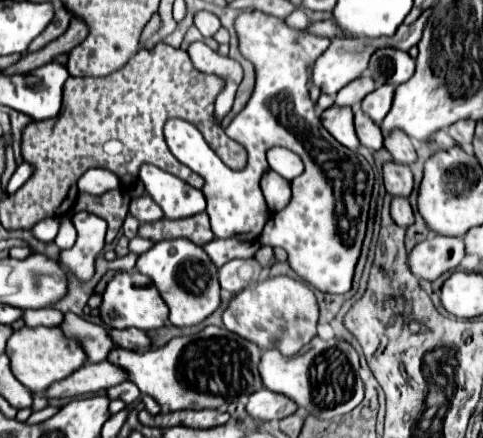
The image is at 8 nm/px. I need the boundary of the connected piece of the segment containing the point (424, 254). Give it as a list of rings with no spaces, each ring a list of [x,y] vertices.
[[[432,236],[424,242],[416,244],[408,252],[408,268],[416,278],[436,280],[444,272],[454,270],[464,258],[464,242],[462,238],[446,238]]]

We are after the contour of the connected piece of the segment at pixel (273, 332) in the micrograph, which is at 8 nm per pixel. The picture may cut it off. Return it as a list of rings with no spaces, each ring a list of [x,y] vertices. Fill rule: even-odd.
[[[276,276],[250,284],[242,292],[238,292],[226,308],[222,320],[224,326],[234,334],[258,344],[264,350],[276,348],[282,354],[296,354],[316,336],[318,304],[314,292],[302,280]]]

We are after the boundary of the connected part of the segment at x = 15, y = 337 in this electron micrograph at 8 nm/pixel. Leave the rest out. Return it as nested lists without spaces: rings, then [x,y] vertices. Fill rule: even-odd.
[[[22,326],[20,330],[14,330],[4,352],[10,358],[10,370],[18,378],[18,382],[22,382],[30,392],[36,394],[46,392],[50,384],[72,374],[86,360],[86,354],[76,340],[66,340],[60,328],[44,328],[44,326],[36,328]]]

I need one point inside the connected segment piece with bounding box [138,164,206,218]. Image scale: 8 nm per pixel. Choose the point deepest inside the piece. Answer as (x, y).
(178, 199)

